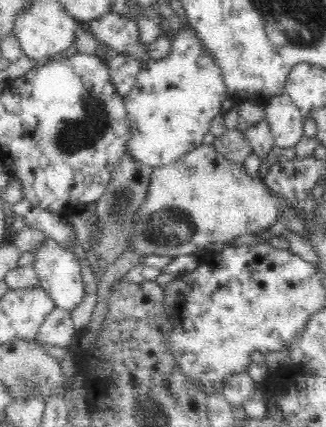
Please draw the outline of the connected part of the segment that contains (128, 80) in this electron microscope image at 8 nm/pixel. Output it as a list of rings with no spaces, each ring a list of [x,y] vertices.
[[[116,53],[107,59],[109,78],[116,91],[125,99],[136,85],[137,74],[141,71],[142,62],[135,57]]]

